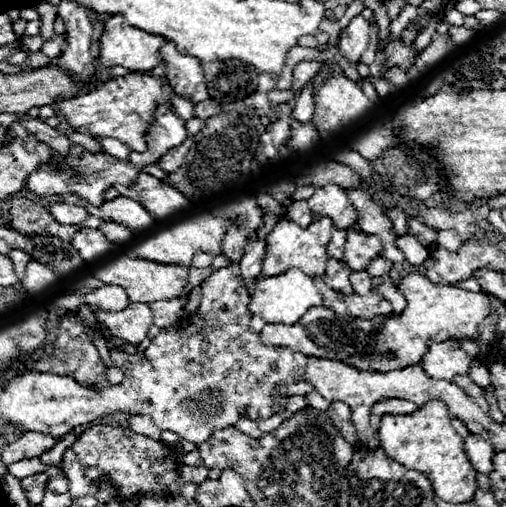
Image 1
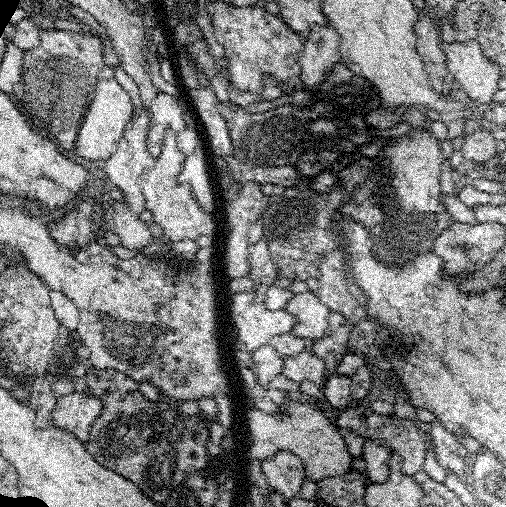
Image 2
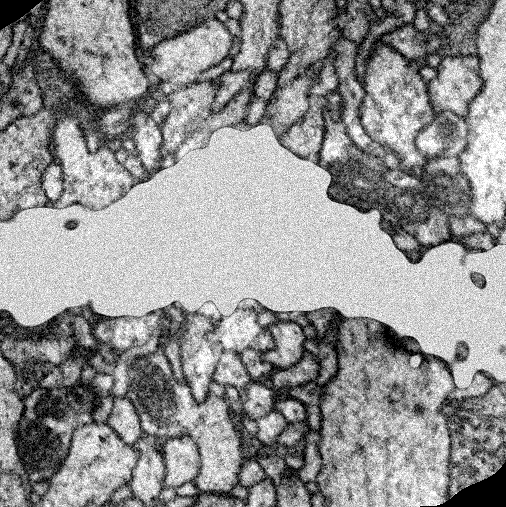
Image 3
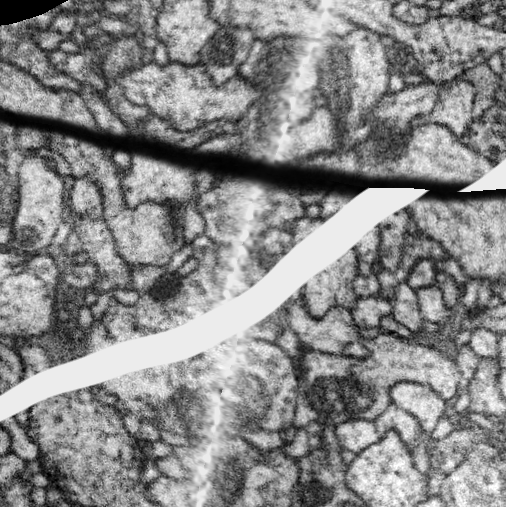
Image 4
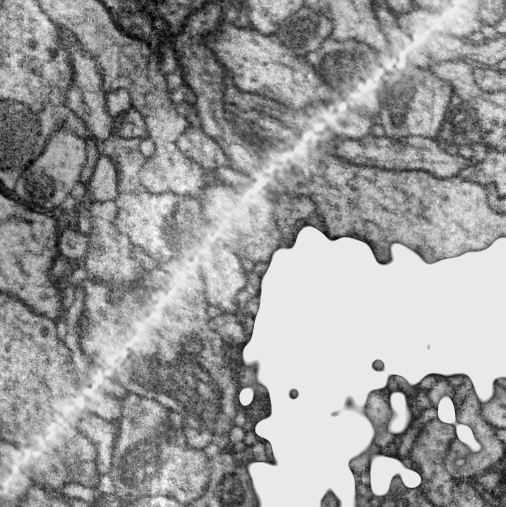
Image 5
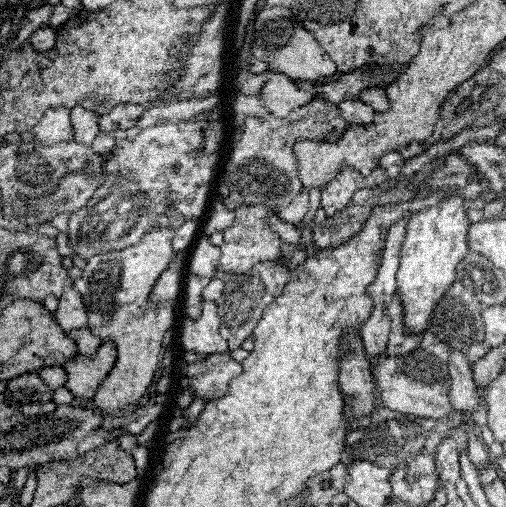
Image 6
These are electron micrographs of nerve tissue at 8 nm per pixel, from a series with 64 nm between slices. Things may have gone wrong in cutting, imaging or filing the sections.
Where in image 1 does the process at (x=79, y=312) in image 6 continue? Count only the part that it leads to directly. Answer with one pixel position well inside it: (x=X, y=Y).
(x=383, y=406)

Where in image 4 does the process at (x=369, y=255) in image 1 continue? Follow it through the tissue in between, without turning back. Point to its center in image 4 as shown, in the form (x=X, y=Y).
(x=407, y=308)

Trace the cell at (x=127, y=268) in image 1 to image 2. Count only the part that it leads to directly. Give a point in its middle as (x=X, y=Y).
(x=172, y=203)

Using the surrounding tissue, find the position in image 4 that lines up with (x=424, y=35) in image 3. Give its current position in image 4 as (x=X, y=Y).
(x=122, y=30)

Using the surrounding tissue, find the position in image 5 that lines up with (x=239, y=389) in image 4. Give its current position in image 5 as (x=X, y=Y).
(x=192, y=379)

